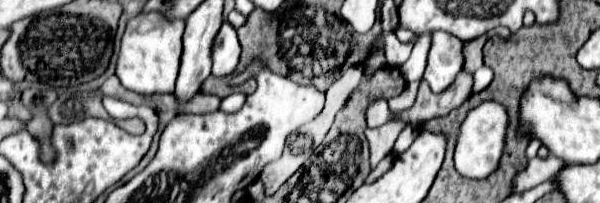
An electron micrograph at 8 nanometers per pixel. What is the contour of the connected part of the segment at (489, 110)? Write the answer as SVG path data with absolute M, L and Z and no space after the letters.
M481 103L469 111L467 119L461 125L459 139L455 145L455 167L461 175L471 179L483 179L493 173L499 165L503 153L503 139L507 131L507 111L499 103Z

